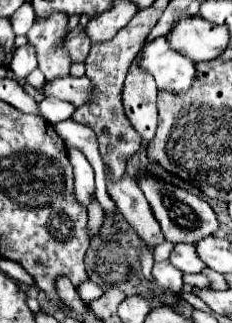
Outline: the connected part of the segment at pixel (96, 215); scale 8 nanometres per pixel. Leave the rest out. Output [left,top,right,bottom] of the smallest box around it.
[88,201,104,239]

